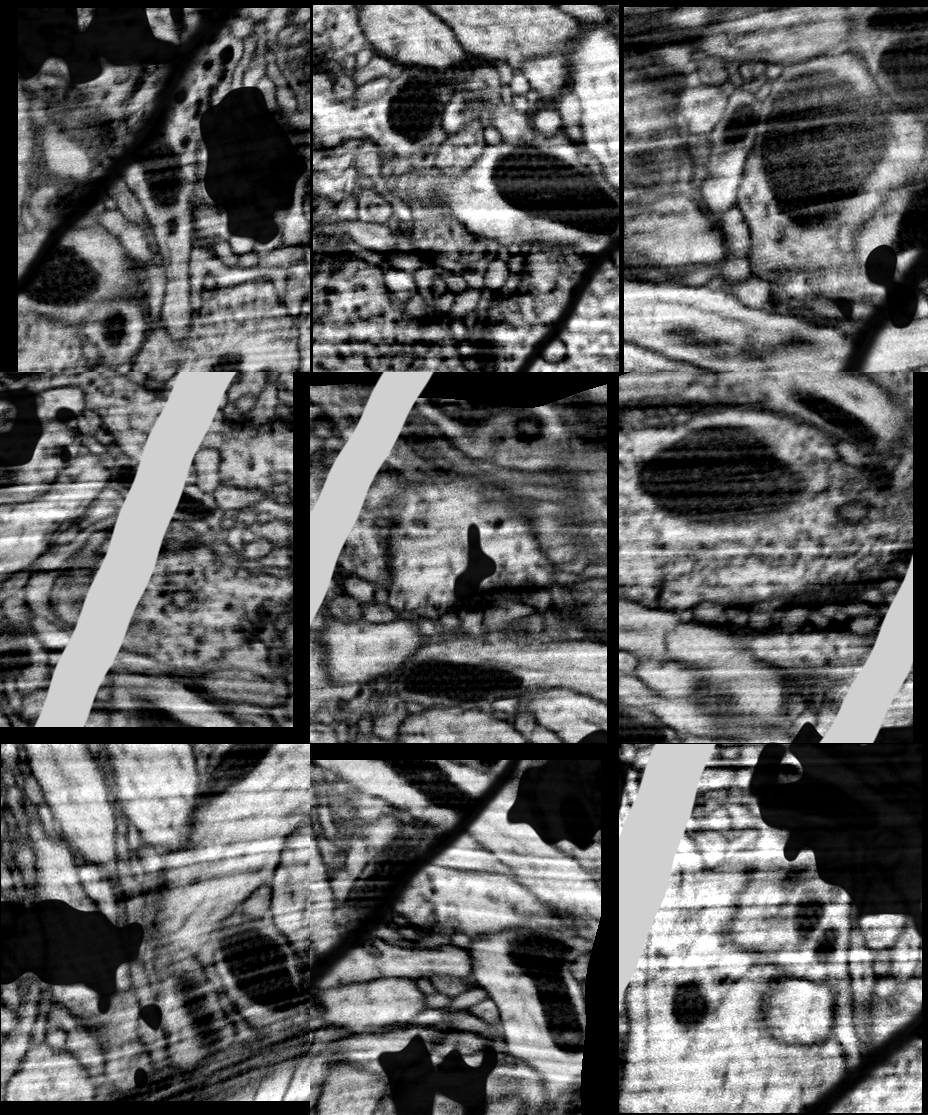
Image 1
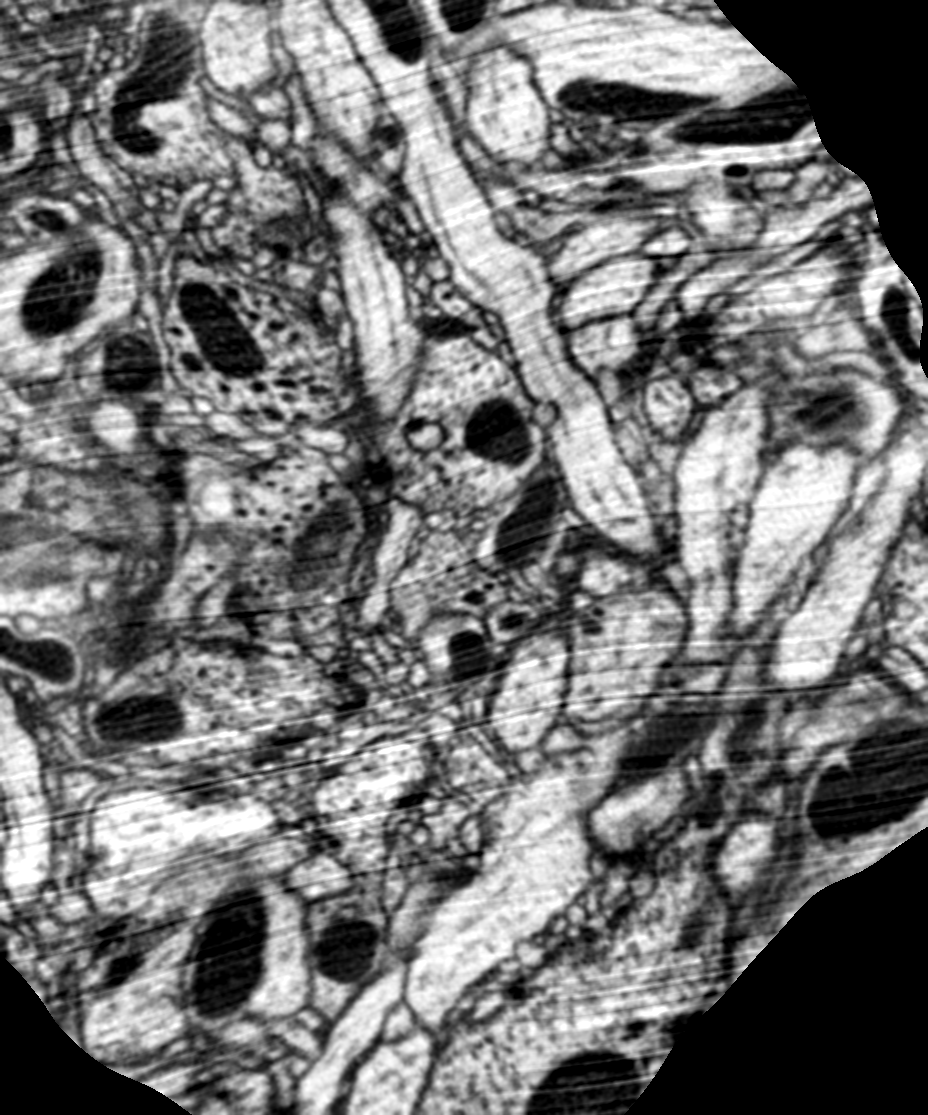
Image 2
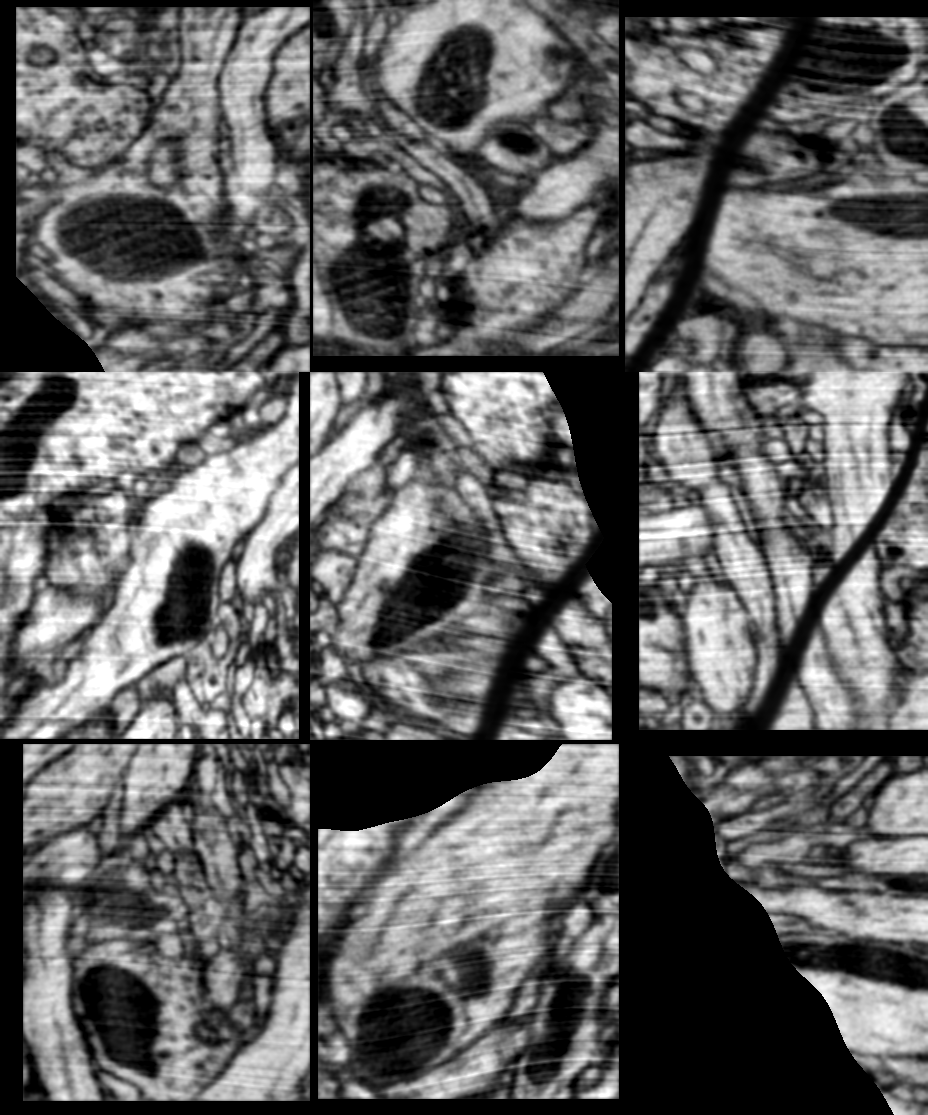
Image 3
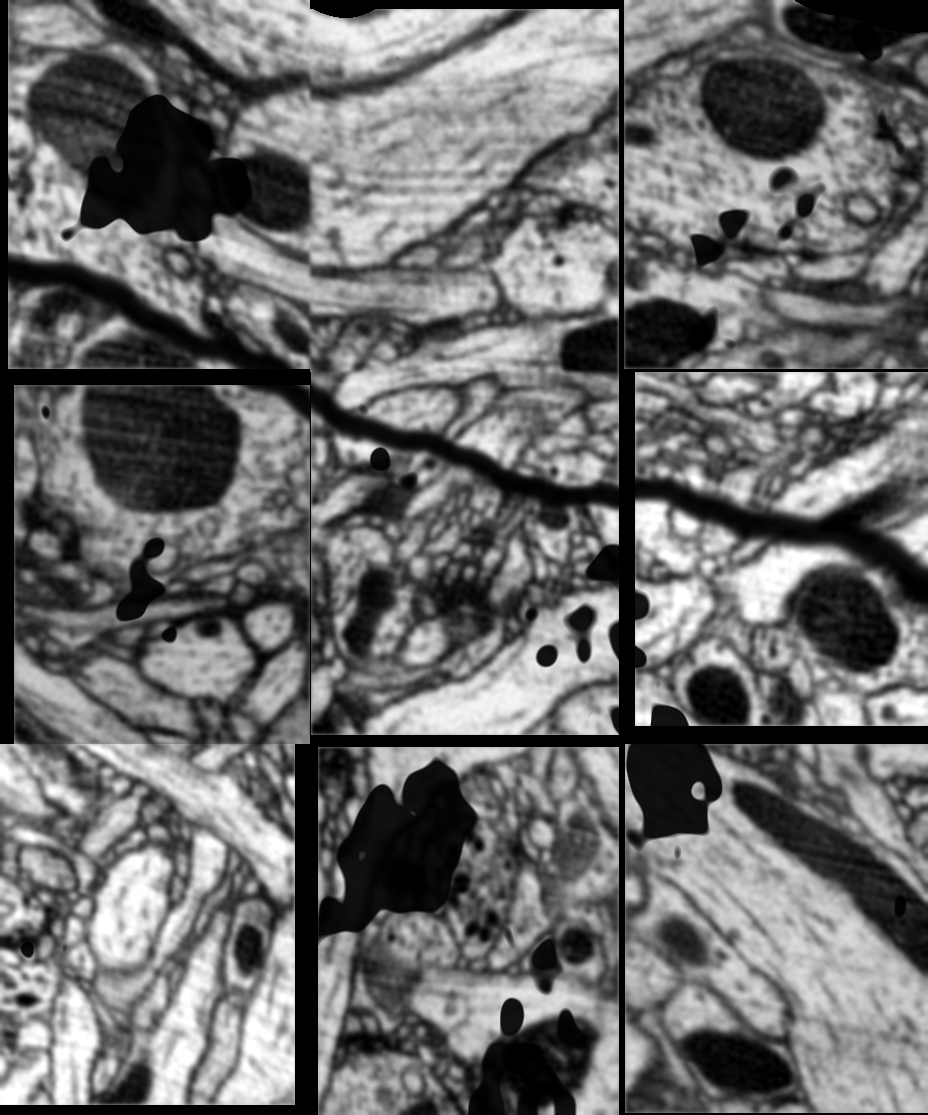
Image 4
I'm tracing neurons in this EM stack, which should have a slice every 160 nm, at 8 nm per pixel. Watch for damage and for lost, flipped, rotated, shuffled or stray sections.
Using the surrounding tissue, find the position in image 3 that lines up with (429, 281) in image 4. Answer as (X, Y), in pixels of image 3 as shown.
(578, 997)

